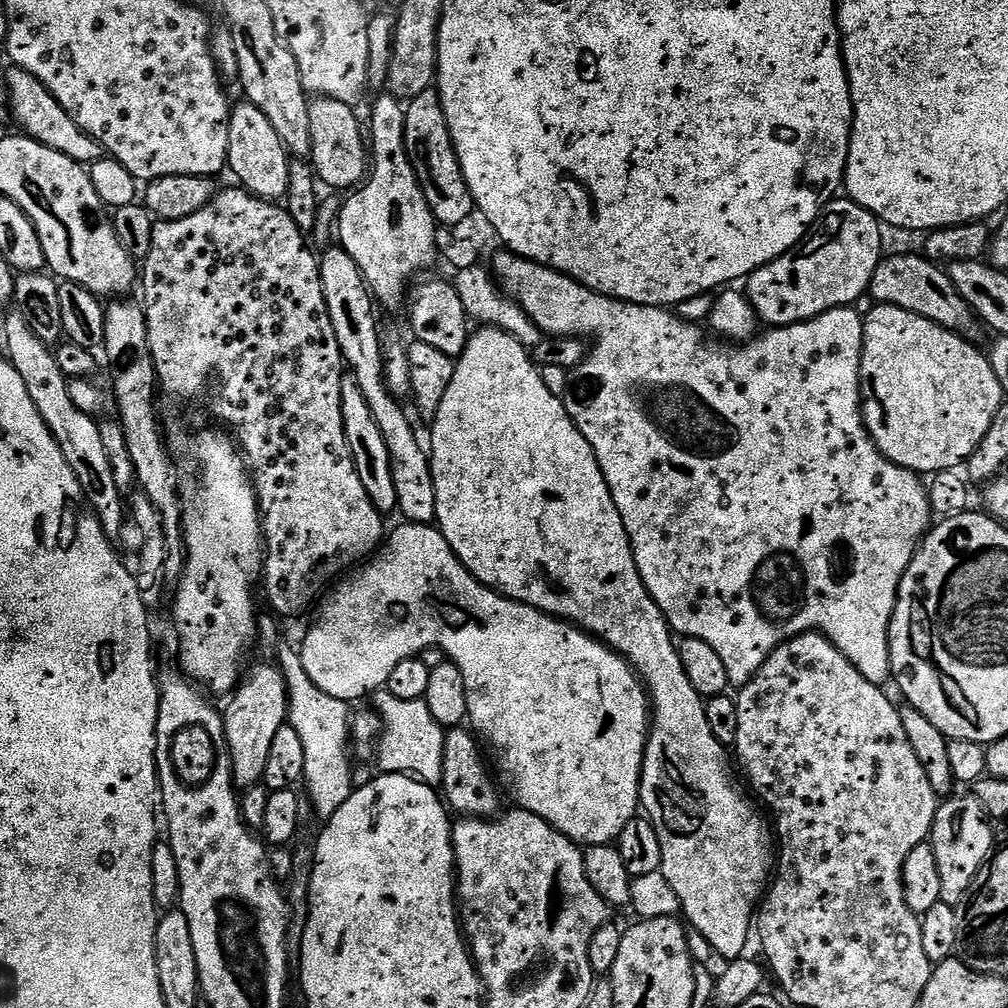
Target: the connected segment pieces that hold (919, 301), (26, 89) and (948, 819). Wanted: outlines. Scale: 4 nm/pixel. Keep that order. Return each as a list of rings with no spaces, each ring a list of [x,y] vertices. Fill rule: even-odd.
[[[923,254],[917,256],[885,255],[874,270],[870,285],[870,296],[876,304],[893,304],[902,310],[918,313],[922,318],[933,320],[951,332],[968,334],[978,317],[971,305],[960,297],[959,291],[949,273],[939,263],[933,262]]]
[[[13,67],[11,71],[8,76],[8,104],[12,107],[13,118],[24,127],[21,129],[27,135],[50,146],[50,150],[58,150],[66,154],[66,158],[74,158],[74,162],[85,166],[91,166],[96,161],[105,159],[104,147],[94,138],[90,138],[90,134],[86,134],[86,130],[82,130],[78,122],[74,122],[74,118],[66,114],[66,110],[62,110],[54,94],[50,94],[50,90],[46,90],[46,86],[38,82],[38,78],[18,67]]]
[[[974,794],[953,795],[937,807],[930,843],[934,850],[934,858],[938,862],[938,878],[942,878],[940,903],[959,909],[965,903],[969,893],[973,891],[978,877],[985,871],[994,852],[992,828],[988,823],[990,823],[990,817]],[[976,875],[978,875],[977,880]],[[972,883],[974,883],[973,888]],[[964,895],[966,895],[965,900]]]

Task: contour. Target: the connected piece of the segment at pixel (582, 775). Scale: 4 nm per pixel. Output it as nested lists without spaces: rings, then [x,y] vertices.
[[[400,522],[393,532],[391,529],[387,533],[379,555],[361,563],[351,575],[344,579],[341,579],[319,601],[318,607],[315,609],[315,612],[317,611],[316,621],[309,626],[308,633],[304,636],[304,645],[300,644],[298,648],[302,666],[305,667],[310,681],[314,682],[314,685],[324,690],[326,694],[330,694],[331,697],[347,702],[360,700],[367,692],[372,694],[383,689],[402,659],[400,647],[404,644],[404,628],[413,628],[412,644],[414,647],[432,648],[437,644],[448,655],[445,657],[451,663],[456,664],[458,670],[462,670],[462,682],[466,682],[466,694],[468,695],[468,720],[482,740],[482,735],[484,735],[483,743],[485,745],[488,743],[492,747],[492,752],[496,755],[496,764],[500,767],[505,782],[512,784],[513,790],[516,791],[515,803],[519,807],[525,808],[527,812],[538,814],[538,818],[545,820],[551,828],[556,828],[563,836],[567,836],[569,840],[580,846],[612,844],[619,837],[621,830],[637,815],[638,809],[641,807],[640,775],[650,731],[650,697],[632,665],[619,652],[612,651],[604,641],[597,640],[583,628],[575,627],[568,621],[561,620],[559,616],[551,616],[534,606],[526,606],[522,602],[501,596],[495,588],[487,588],[485,584],[479,584],[470,574],[470,570],[466,570],[466,566],[456,557],[450,542],[446,542],[439,527],[432,524]]]

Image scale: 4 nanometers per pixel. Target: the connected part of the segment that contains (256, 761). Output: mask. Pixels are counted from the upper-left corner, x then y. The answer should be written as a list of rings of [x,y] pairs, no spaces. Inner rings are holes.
[[[272,662],[256,664],[251,668],[252,665],[241,679],[234,695],[227,701],[228,709],[223,709],[222,712],[224,733],[232,756],[232,778],[240,790],[253,788],[263,781],[266,758],[270,758],[274,734],[286,727],[289,719],[288,686],[280,668]]]

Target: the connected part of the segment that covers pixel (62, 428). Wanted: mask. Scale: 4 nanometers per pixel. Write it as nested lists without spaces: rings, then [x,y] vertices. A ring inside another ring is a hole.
[[[12,310],[4,320],[2,352],[8,357],[14,370],[22,374],[22,382],[26,382],[26,390],[30,390],[30,398],[34,398],[34,406],[38,406],[38,414],[42,414],[42,422],[46,422],[50,434],[54,434],[62,454],[66,454],[66,462],[70,462],[84,491],[87,507],[98,517],[102,530],[109,538],[119,537],[126,521],[125,497],[115,485],[114,472],[109,459],[106,458],[105,447],[102,446],[99,423],[89,413],[78,410],[78,406],[74,406],[74,398],[70,398],[68,389],[70,380],[59,368],[55,351],[34,334],[19,310]]]

